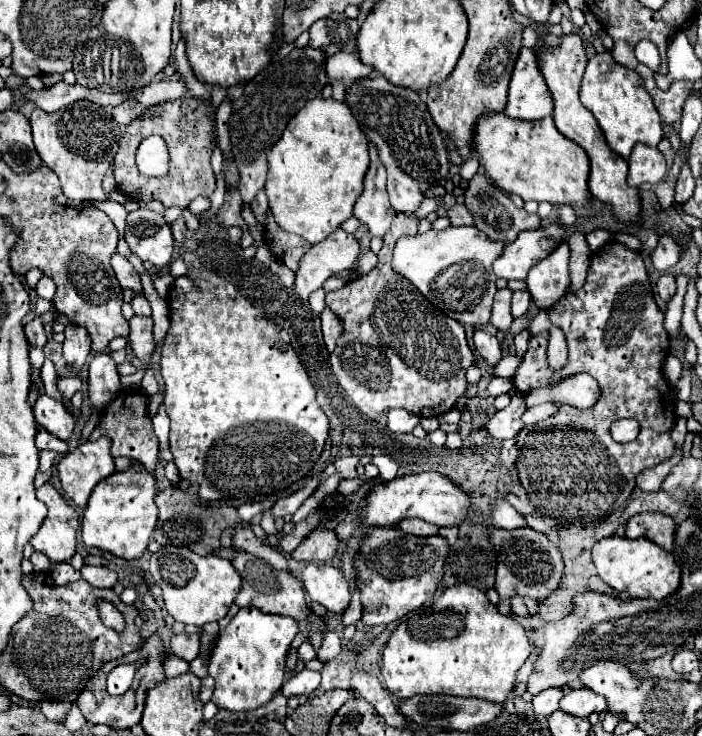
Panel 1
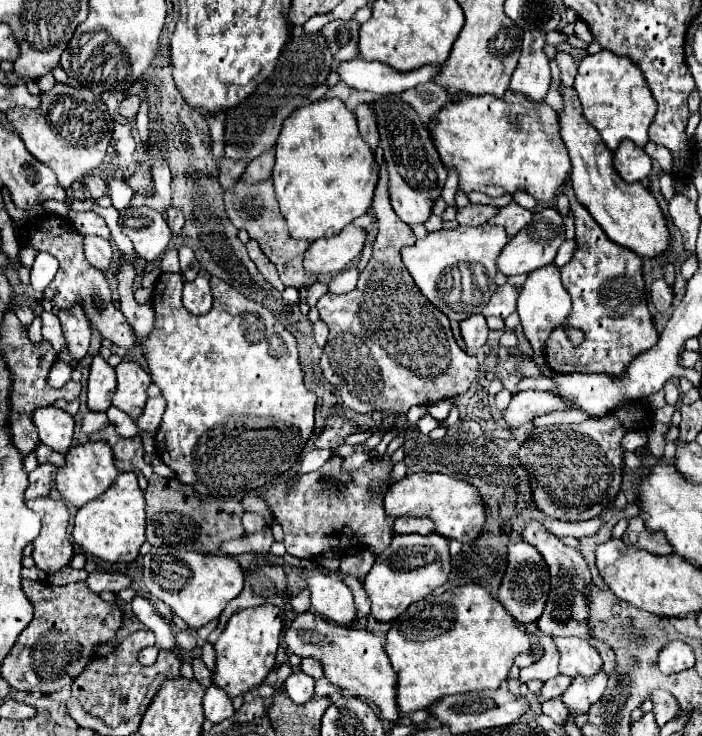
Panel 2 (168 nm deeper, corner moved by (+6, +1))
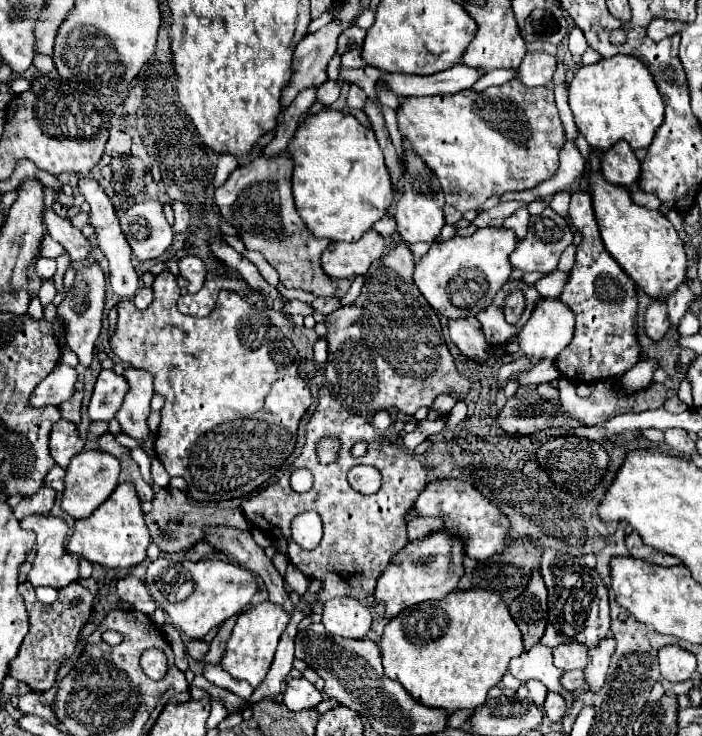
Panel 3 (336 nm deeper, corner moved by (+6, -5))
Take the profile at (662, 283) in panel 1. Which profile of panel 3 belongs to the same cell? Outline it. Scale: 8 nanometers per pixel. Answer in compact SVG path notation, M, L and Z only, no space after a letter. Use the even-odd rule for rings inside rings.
M653 300L645 314L645 330L653 340L663 338L663 334L669 330L671 322L667 316L667 304L663 300Z

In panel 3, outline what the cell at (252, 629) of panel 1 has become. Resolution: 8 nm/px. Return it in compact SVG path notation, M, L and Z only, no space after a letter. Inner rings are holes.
M269 600L255 604L249 610L245 610L237 618L237 624L231 632L229 642L227 642L227 648L225 648L225 654L223 654L223 660L221 660L223 670L229 672L231 678L245 680L253 688L257 688L261 684L261 680L265 678L271 662L273 662L279 636L283 634L287 622L289 622L289 614L285 610L281 610L281 606L277 606Z

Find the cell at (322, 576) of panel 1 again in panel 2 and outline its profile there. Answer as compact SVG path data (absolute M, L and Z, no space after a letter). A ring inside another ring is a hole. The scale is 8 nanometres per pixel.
M315 574L307 578L307 588L311 590L311 604L319 616L335 624L349 626L357 620L357 608L353 604L351 590L329 574Z

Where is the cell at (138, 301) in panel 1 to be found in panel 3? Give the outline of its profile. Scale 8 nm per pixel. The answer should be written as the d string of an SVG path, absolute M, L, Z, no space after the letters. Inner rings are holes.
M141 288L137 290L137 294L133 296L133 304L137 308L147 308L153 302L153 290L151 288Z

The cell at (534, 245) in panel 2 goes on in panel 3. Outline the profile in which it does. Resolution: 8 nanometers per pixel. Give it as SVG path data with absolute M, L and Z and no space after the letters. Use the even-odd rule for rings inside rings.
M545 208L529 222L527 236L517 244L509 262L521 272L549 274L557 268L561 252L571 244L573 234L565 218Z

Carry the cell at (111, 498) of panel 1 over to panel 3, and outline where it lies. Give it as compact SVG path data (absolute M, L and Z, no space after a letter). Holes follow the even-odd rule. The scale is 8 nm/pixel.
M119 484L113 494L87 518L75 522L73 536L69 538L67 552L89 562L97 562L109 568L131 568L147 558L147 546L151 544L149 530L143 522L141 502L133 490L133 484Z

